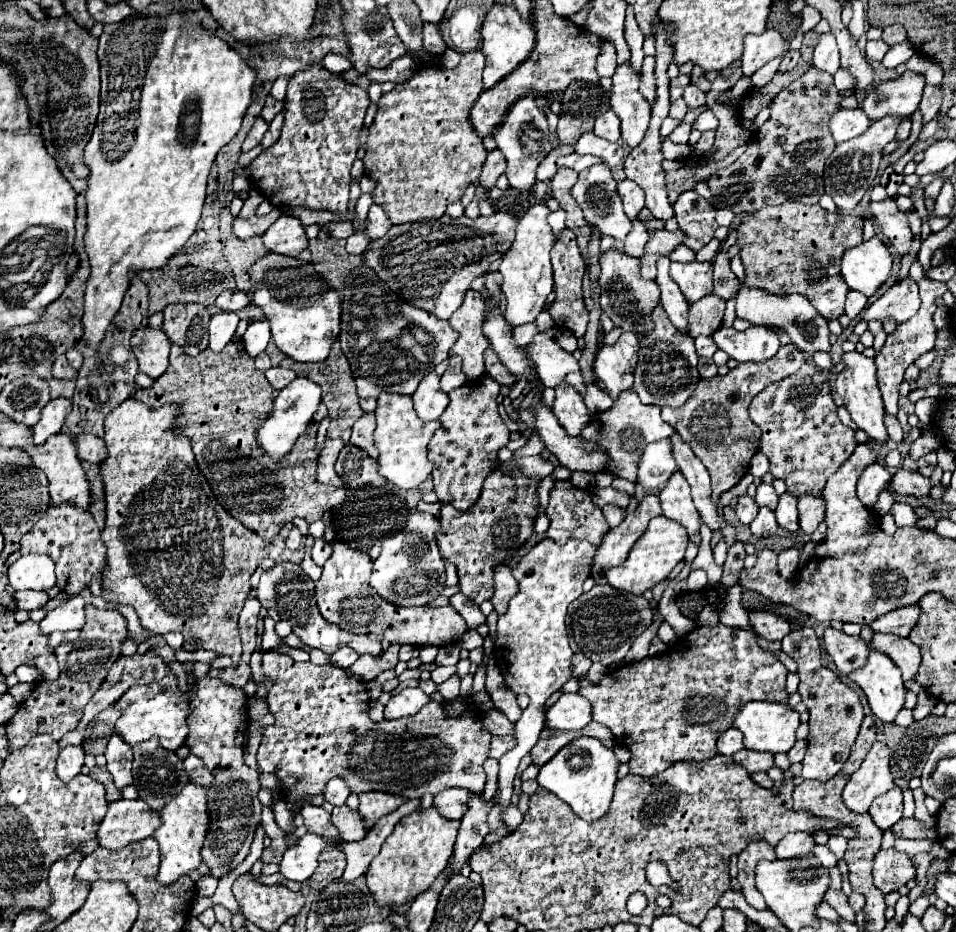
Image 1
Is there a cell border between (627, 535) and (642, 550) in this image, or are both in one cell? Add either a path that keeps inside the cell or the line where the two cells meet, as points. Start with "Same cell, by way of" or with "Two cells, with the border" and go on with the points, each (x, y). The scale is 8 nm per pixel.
Two cells, with the border (605, 574), (610, 568), (621, 566), (626, 561), (632, 546), (646, 532), (648, 524), (656, 516), (663, 515)

